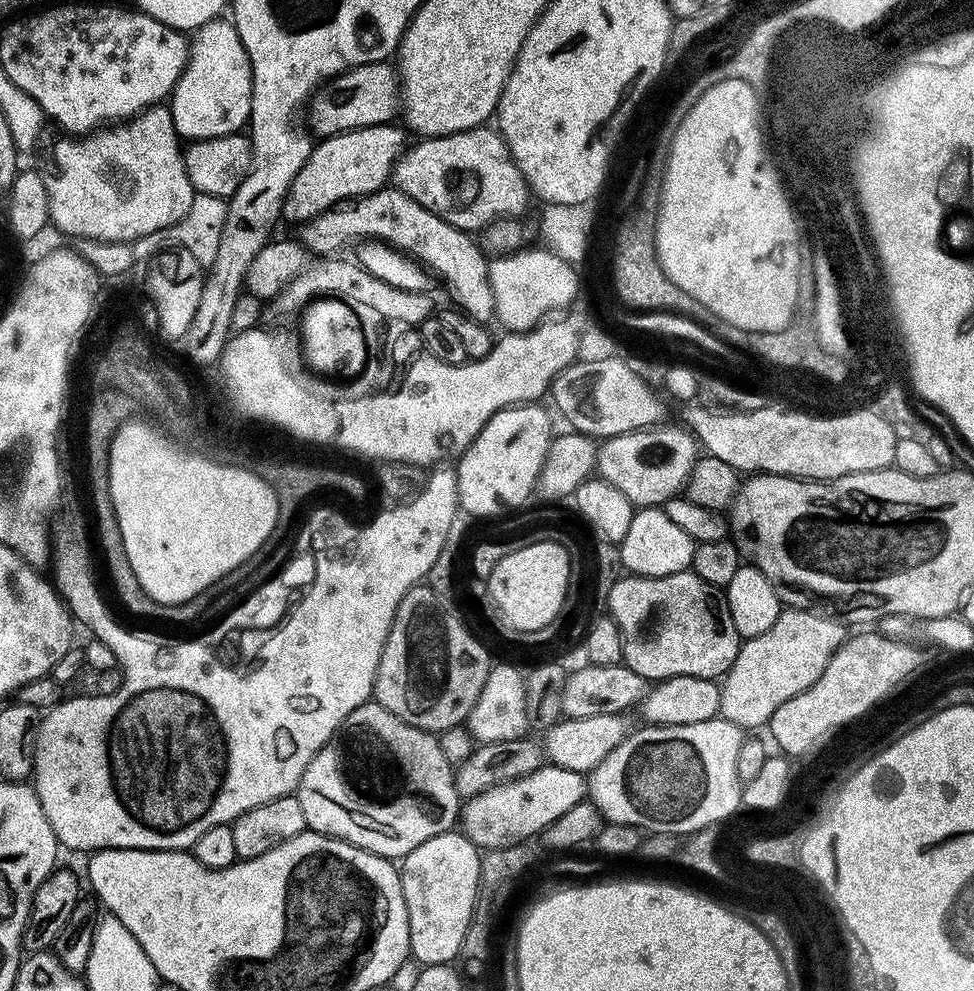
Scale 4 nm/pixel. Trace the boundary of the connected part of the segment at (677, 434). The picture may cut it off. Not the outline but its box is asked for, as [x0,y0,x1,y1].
[594,426,698,508]

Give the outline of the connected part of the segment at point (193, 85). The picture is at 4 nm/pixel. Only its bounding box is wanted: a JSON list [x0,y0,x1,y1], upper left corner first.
[170,18,252,142]

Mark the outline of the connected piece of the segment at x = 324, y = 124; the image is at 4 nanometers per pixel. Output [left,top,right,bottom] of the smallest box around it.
[306,62,402,138]

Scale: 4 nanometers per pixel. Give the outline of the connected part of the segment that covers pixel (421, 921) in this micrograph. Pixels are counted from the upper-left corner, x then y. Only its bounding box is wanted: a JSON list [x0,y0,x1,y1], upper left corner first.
[398,830,481,965]

